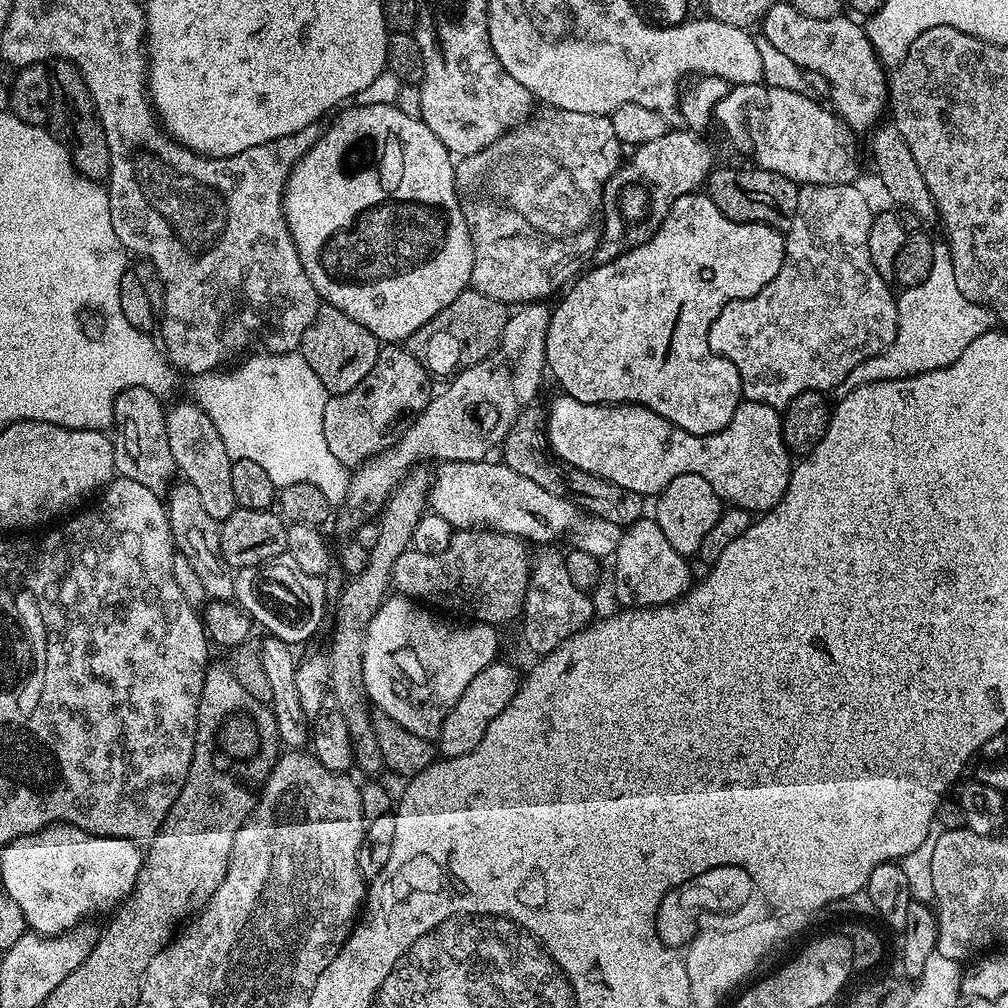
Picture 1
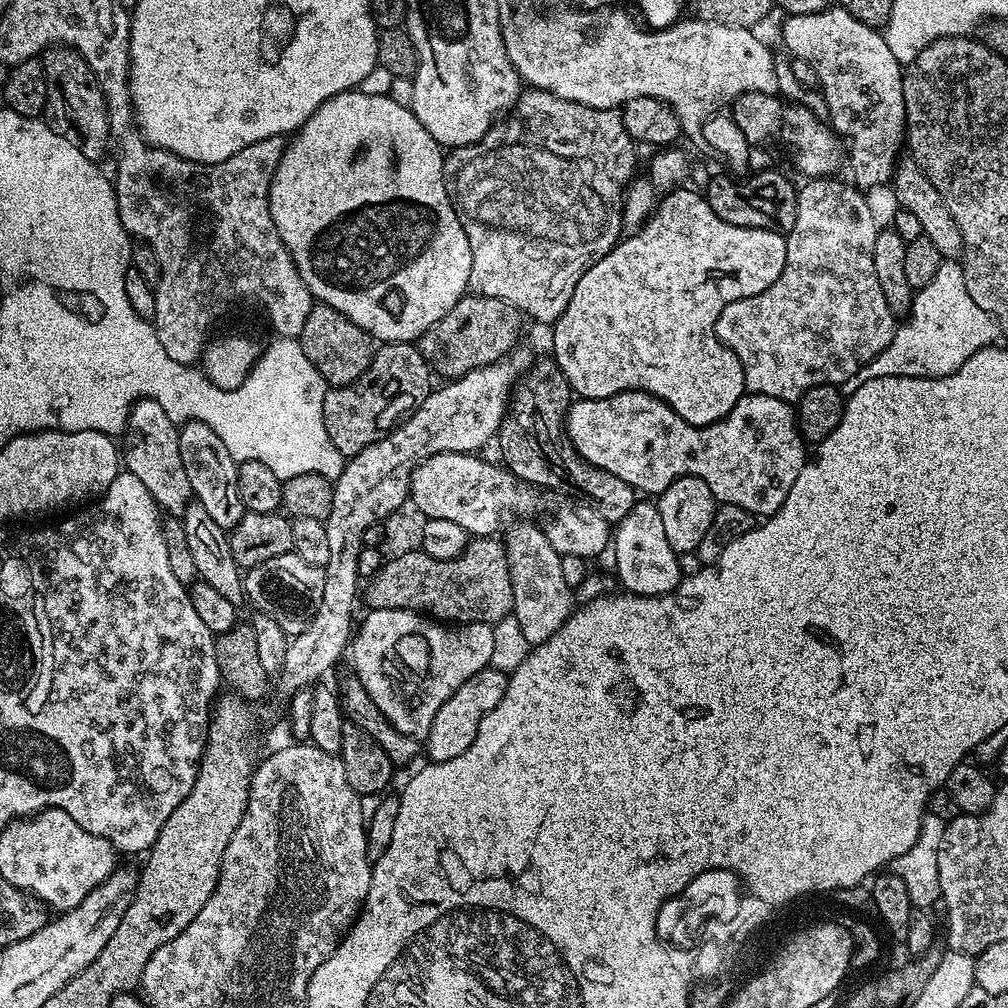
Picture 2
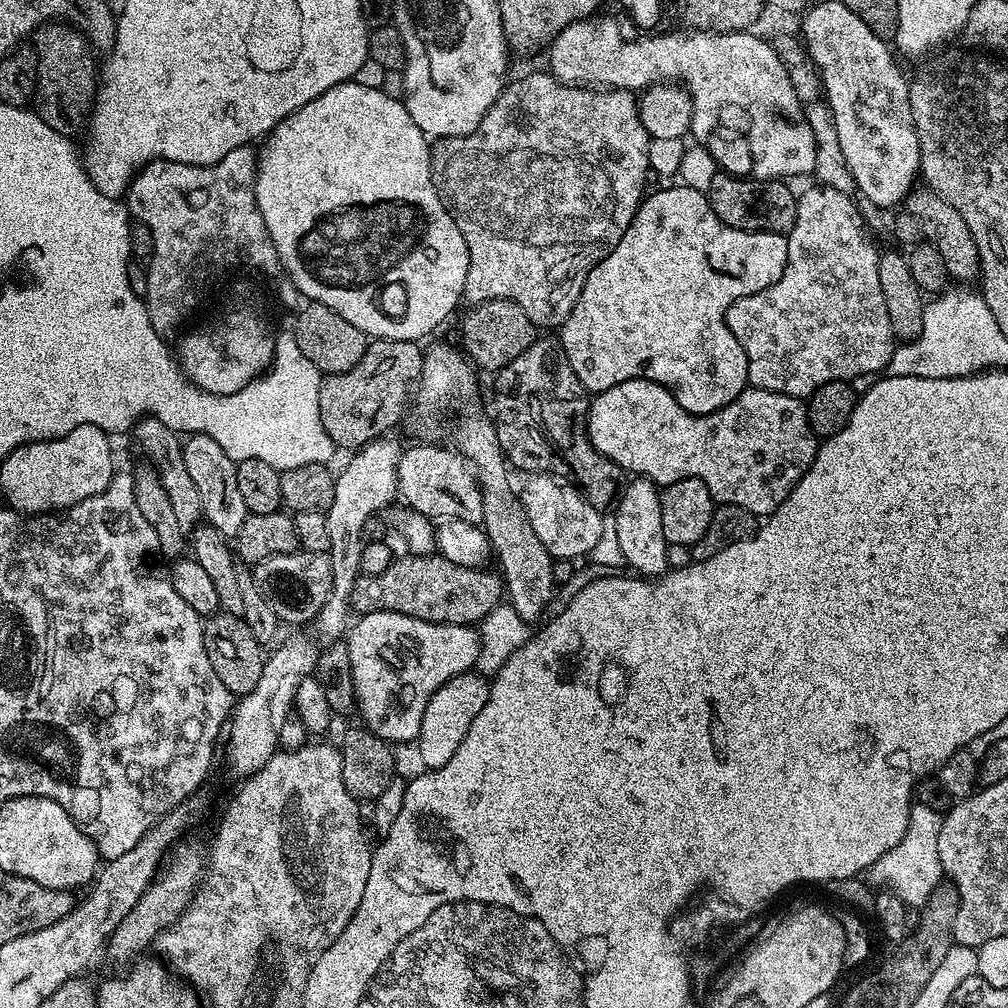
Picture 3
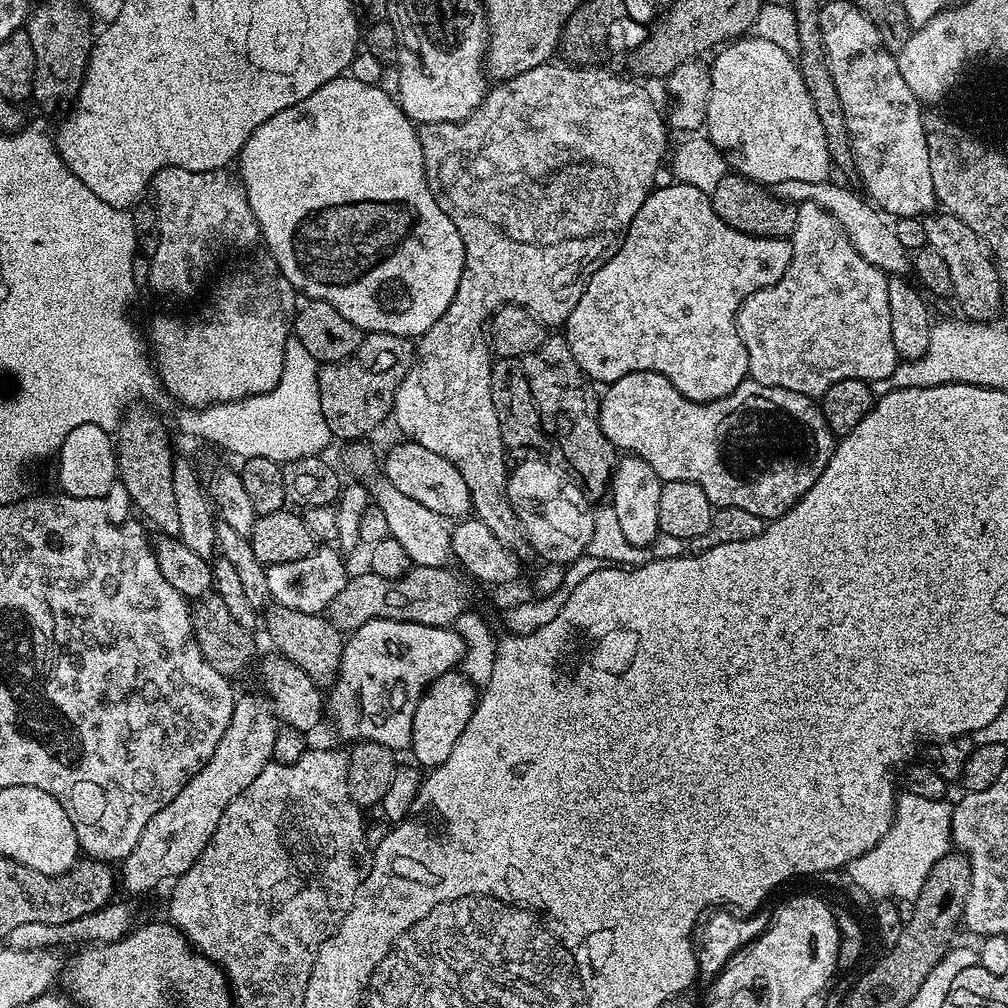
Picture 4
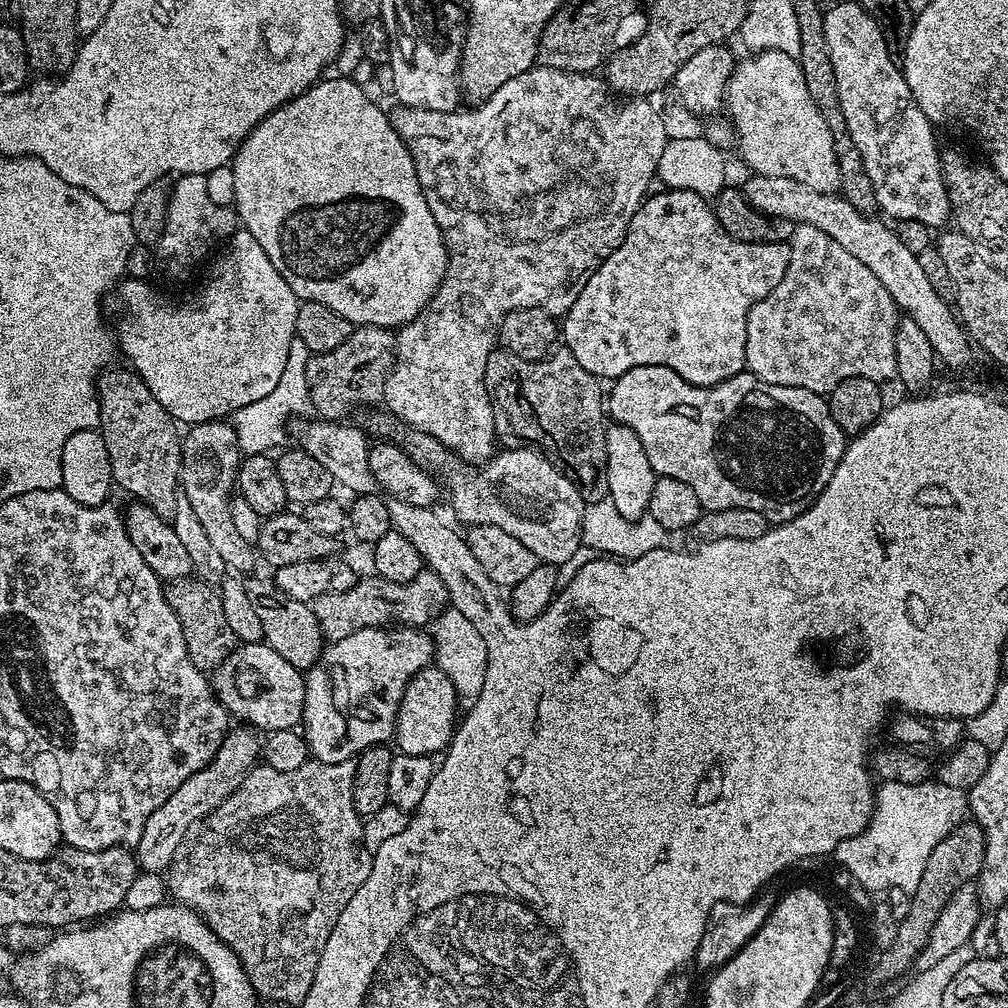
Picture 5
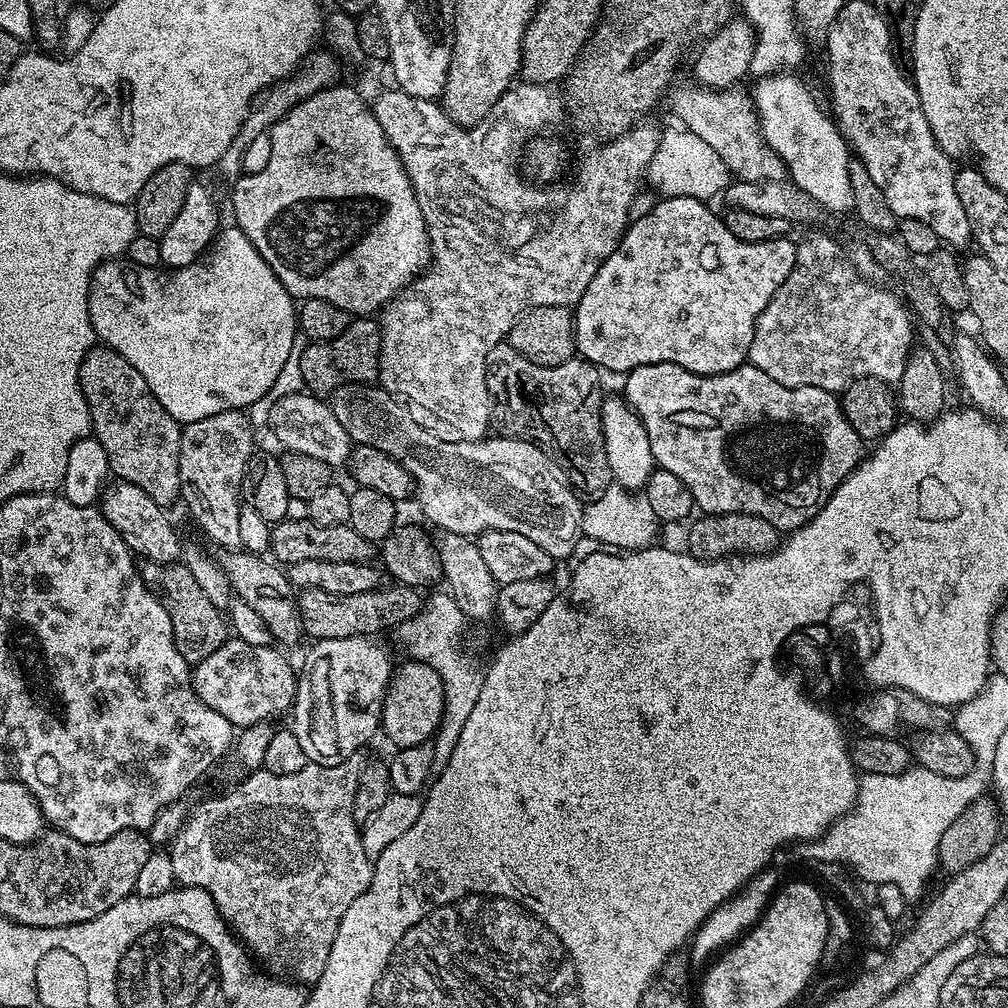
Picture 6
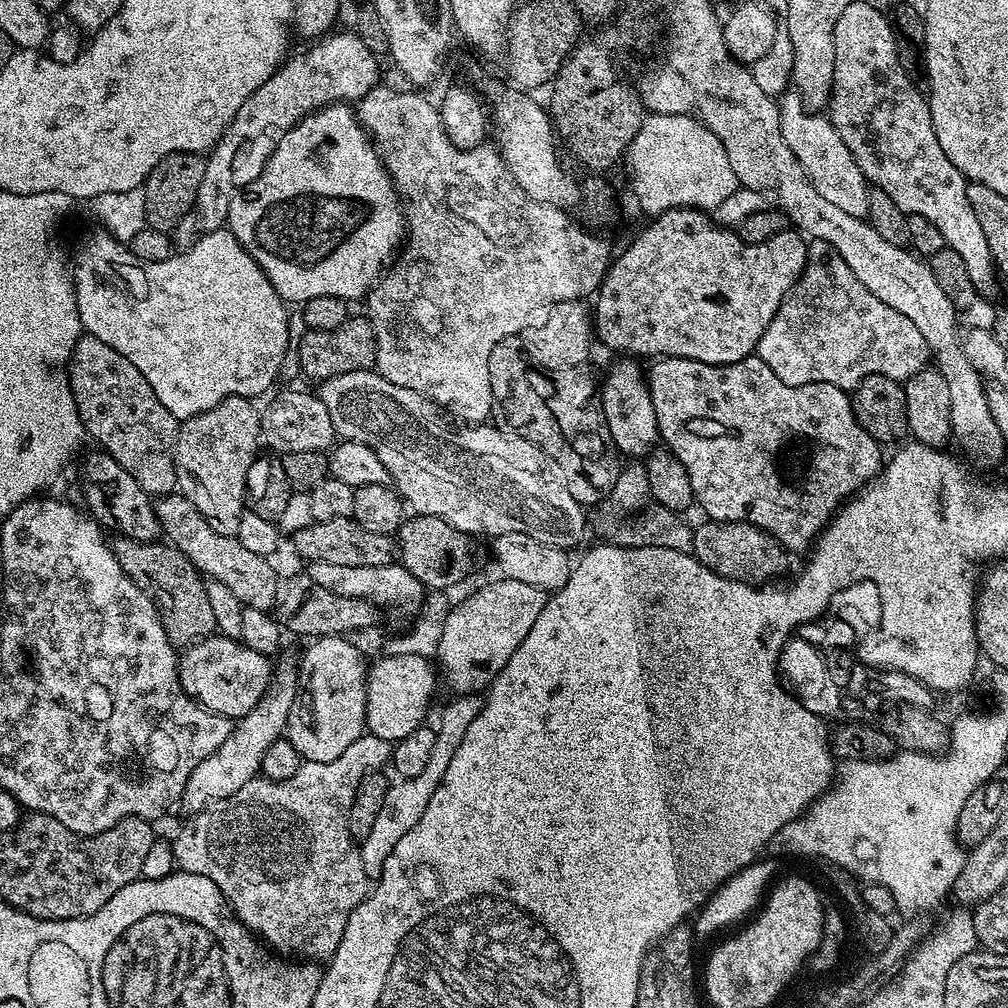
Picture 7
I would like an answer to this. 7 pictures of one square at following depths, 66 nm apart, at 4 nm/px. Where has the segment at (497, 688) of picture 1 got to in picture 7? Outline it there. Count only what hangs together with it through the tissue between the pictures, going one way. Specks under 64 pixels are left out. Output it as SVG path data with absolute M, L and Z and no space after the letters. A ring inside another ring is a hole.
M387 654L381 660L371 661L368 668L368 685L366 686L366 728L369 733L383 740L398 741L418 730L425 723L428 707L432 704L432 695L436 692L436 672L431 668L429 657L418 654Z

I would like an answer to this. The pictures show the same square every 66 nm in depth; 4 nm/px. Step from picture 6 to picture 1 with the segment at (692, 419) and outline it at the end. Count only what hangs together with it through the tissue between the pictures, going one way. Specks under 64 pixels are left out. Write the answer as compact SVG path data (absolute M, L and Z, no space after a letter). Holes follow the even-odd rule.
M557 395L558 398L546 412L548 442L553 452L578 470L586 470L586 474L594 474L619 488L634 490L645 498L655 497L663 492L674 478L682 474L698 474L714 486L721 501L733 508L745 508L753 514L770 511L783 498L788 489L794 467L793 453L788 451L784 441L784 425L777 409L769 404L744 400L734 410L734 418L722 430L705 436L695 436L678 426L674 426L666 418L662 418L641 404L587 404L578 402L573 396Z

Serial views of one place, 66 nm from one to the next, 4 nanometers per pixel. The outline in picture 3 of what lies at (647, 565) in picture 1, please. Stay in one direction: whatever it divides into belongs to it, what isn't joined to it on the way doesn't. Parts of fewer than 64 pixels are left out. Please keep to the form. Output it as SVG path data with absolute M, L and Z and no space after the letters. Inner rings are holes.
M636 476L629 480L632 481L623 485L614 504L616 536L624 555L624 564L644 578L662 576L670 567L667 560L669 543L662 534L661 493L647 476Z

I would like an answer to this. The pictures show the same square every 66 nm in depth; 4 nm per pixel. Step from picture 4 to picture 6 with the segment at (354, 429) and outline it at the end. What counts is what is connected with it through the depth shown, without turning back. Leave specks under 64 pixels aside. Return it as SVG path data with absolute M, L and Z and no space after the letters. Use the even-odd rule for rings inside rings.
M356 318L333 340L317 340L304 345L300 359L304 388L313 396L331 397L343 384L363 384L380 375L380 325L372 318Z

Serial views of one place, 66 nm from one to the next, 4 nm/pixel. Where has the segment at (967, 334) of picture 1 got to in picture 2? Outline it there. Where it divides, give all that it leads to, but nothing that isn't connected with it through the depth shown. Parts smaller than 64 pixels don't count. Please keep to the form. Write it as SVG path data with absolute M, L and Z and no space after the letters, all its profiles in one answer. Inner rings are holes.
M956 262L941 263L938 274L934 274L934 282L930 282L930 286L919 289L913 295L911 309L903 323L897 327L896 333L893 334L890 346L886 346L886 350L882 350L882 354L878 354L866 366L862 366L858 370L858 374L846 378L842 385L842 391L845 397L854 394L854 390L858 390L858 386L862 386L862 382L870 382L870 378L949 376L957 372L978 350L995 345L999 341L996 339L1001 339L1001 336L1002 333L996 324L996 319L990 314L986 314L986 310L982 310L982 306L978 306L978 302L974 302L974 298L970 298L970 294L966 290L963 267Z

